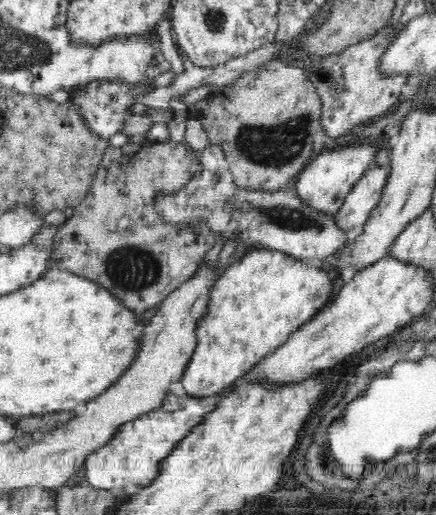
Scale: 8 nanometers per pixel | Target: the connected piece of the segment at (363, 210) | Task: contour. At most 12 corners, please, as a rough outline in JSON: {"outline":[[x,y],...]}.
{"outline":[[389,165],[367,170],[336,213],[355,233],[380,204]]}

